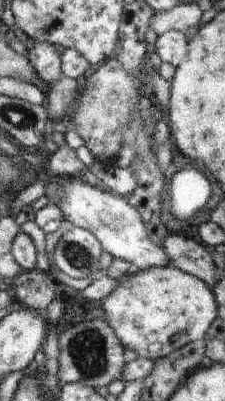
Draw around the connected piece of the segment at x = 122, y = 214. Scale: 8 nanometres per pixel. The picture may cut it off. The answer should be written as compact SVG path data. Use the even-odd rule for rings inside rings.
M73 176L57 177L54 182L61 184L64 189L60 209L65 219L71 221L76 227L90 231L101 243L102 249L110 253L113 258L129 261L140 270L171 265L170 256L165 248L150 239L138 210L134 209L122 195L102 191L91 186L84 179L78 180Z

